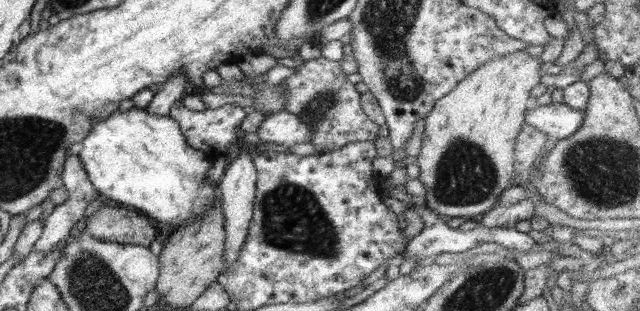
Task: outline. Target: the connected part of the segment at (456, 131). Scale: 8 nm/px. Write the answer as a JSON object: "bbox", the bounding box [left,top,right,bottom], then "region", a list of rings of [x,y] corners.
{"bbox":[416,51,542,219],"region":[[[524,51],[514,52],[510,55],[496,57],[496,59],[487,62],[484,66],[478,68],[469,74],[464,80],[461,80],[452,92],[449,92],[446,96],[437,100],[437,103],[433,106],[433,109],[425,116],[425,129],[422,137],[422,148],[417,154],[416,165],[420,167],[420,176],[417,180],[422,181],[423,187],[426,192],[423,194],[422,198],[419,200],[430,210],[433,210],[435,214],[440,215],[442,218],[469,218],[473,219],[479,218],[482,214],[492,210],[497,207],[499,202],[498,198],[502,195],[502,192],[506,188],[512,185],[510,182],[513,178],[513,173],[515,168],[513,164],[515,163],[514,149],[517,141],[517,135],[521,131],[521,128],[525,125],[525,115],[526,111],[529,109],[531,103],[530,100],[530,90],[538,84],[541,83],[540,66],[542,63],[538,61],[538,57],[532,57]]]}

